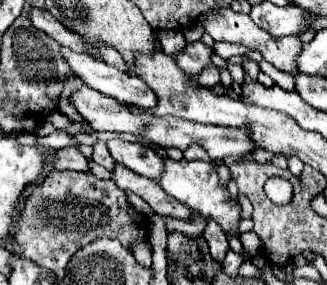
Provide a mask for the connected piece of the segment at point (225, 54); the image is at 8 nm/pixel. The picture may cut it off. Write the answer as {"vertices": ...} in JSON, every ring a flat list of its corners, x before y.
{"vertices":[[215,43,213,49,215,49,215,53,217,53,219,57,223,57,223,59,229,59,229,57,233,57,233,55,245,55,245,53,247,53,245,47,231,45,231,43]]}

